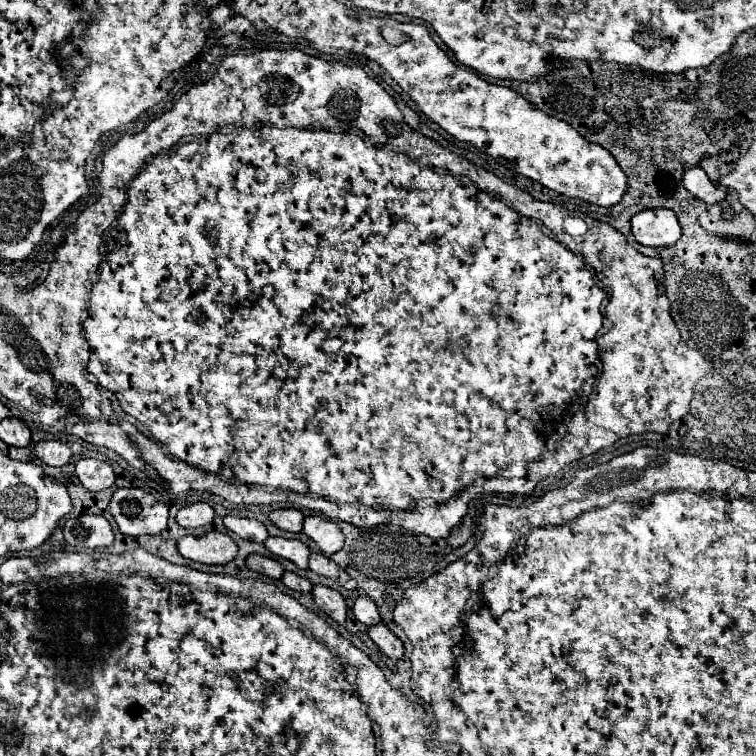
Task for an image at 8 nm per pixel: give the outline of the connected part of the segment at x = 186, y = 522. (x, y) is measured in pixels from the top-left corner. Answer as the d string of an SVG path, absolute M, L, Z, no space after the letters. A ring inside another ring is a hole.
M196 502L190 506L184 506L178 510L176 522L182 528L198 528L198 526L206 526L214 520L214 508L204 504L204 502Z

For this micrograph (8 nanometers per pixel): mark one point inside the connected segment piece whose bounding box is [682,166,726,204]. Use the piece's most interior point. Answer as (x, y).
(695, 180)

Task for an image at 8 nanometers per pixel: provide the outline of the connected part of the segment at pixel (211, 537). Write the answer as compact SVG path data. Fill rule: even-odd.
M210 530L204 536L182 536L178 540L178 552L194 562L202 564L228 564L236 558L236 542L218 530Z

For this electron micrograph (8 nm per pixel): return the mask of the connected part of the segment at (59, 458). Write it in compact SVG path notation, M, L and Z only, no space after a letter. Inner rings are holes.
M50 440L50 442L38 442L34 446L34 454L48 466L64 466L68 464L72 452L64 442Z

